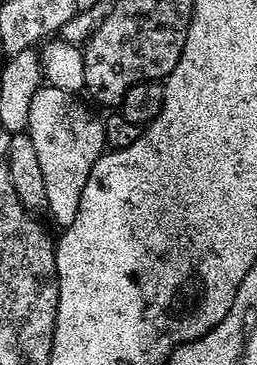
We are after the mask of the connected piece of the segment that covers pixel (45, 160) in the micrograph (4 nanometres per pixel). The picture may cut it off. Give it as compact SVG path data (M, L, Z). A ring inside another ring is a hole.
M44 84L38 88L32 96L32 103L29 107L28 124L26 131L34 144L38 163L46 186L47 202L46 210L50 212L57 227L63 228L72 224L79 209L80 198L83 196L84 185L91 174L92 166L106 150L104 123L101 117L95 114L82 102L77 93Z

